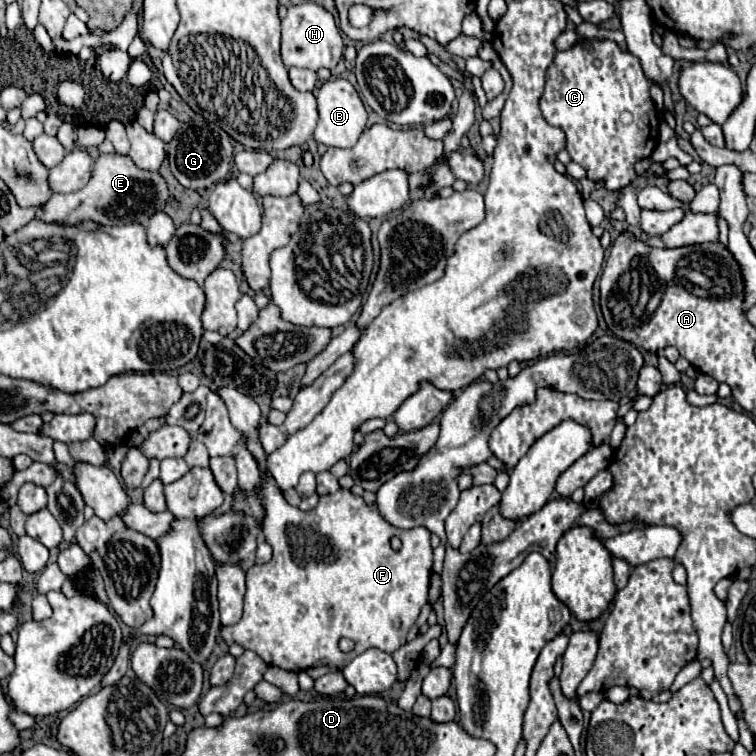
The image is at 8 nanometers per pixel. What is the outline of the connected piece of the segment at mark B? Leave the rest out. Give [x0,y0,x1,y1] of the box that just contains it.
[313,79,367,147]

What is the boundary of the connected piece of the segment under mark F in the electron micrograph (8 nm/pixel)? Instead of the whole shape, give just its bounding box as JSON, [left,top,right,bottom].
[217,387,433,673]

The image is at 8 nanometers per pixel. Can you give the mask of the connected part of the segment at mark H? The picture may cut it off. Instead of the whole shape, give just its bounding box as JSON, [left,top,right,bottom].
[281,3,343,69]

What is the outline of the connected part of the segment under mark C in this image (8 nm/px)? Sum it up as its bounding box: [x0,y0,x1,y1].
[539,39,659,191]

